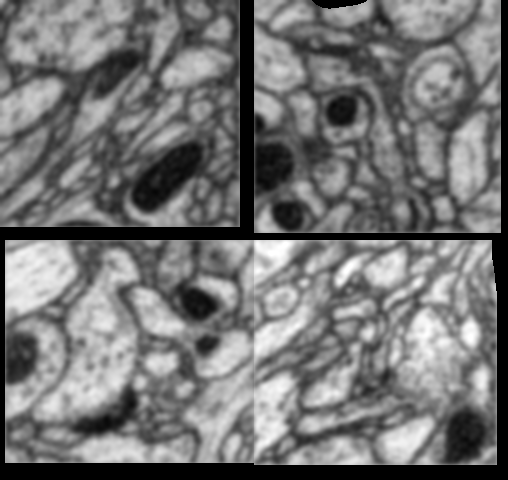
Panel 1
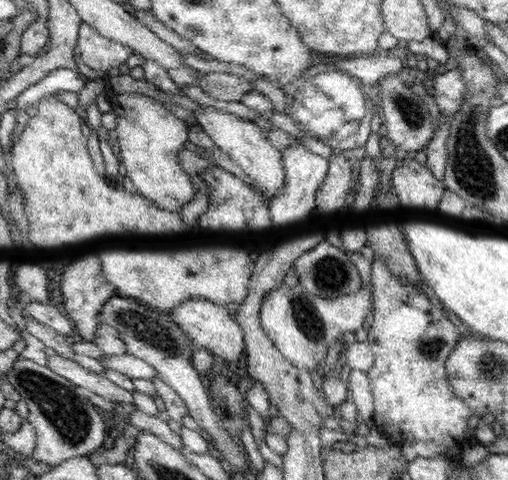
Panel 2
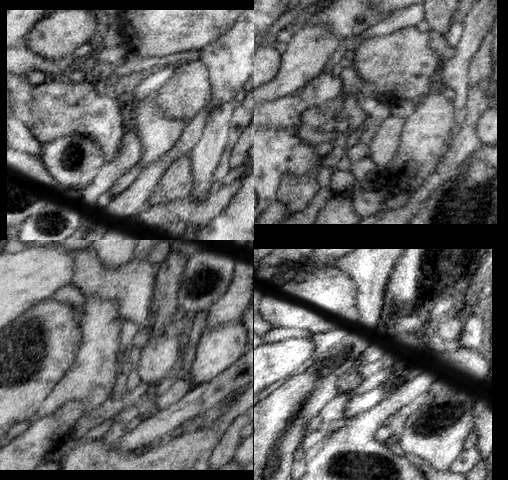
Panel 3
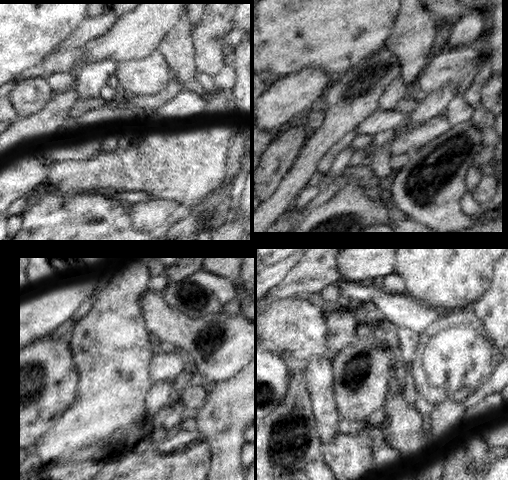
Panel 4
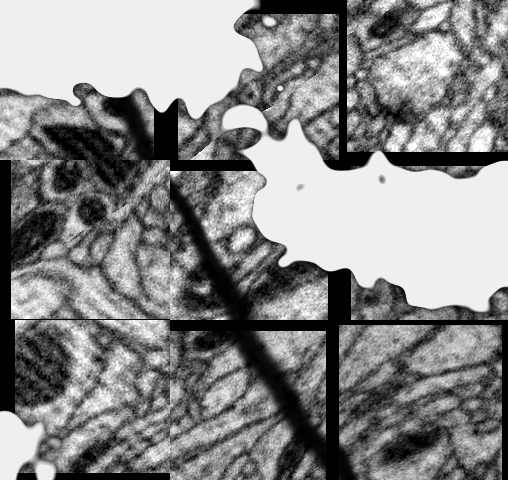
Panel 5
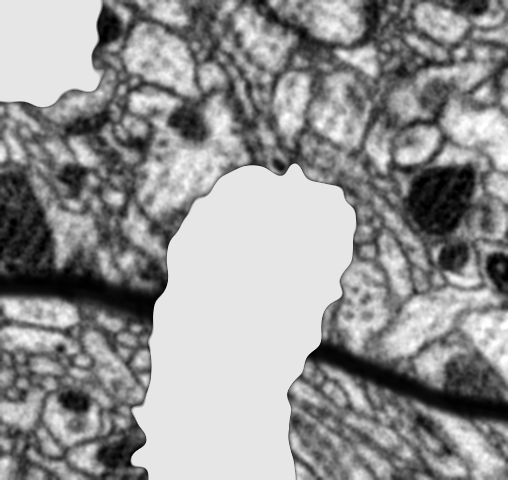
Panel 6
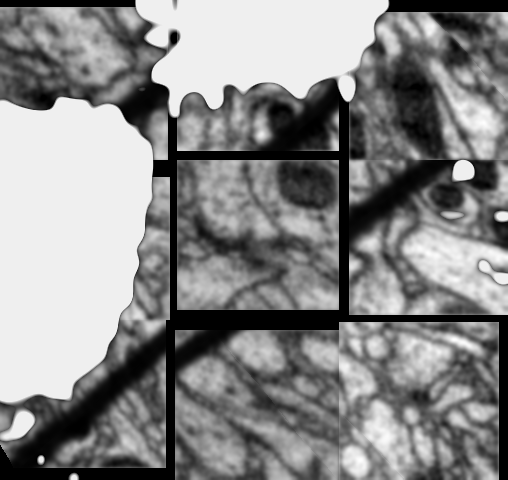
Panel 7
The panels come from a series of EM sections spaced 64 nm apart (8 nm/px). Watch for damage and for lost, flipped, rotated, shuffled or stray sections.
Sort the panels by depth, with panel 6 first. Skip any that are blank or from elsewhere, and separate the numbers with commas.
6, 5, 3, 7, 1, 4, 2

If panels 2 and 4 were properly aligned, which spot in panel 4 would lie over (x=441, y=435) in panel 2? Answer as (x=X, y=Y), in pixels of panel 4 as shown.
(x=60, y=462)

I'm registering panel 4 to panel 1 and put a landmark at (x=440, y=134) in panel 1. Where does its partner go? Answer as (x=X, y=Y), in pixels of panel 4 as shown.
(x=455, y=411)

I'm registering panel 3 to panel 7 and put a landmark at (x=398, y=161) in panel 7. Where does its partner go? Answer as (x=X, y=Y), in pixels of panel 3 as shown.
(x=120, y=178)

